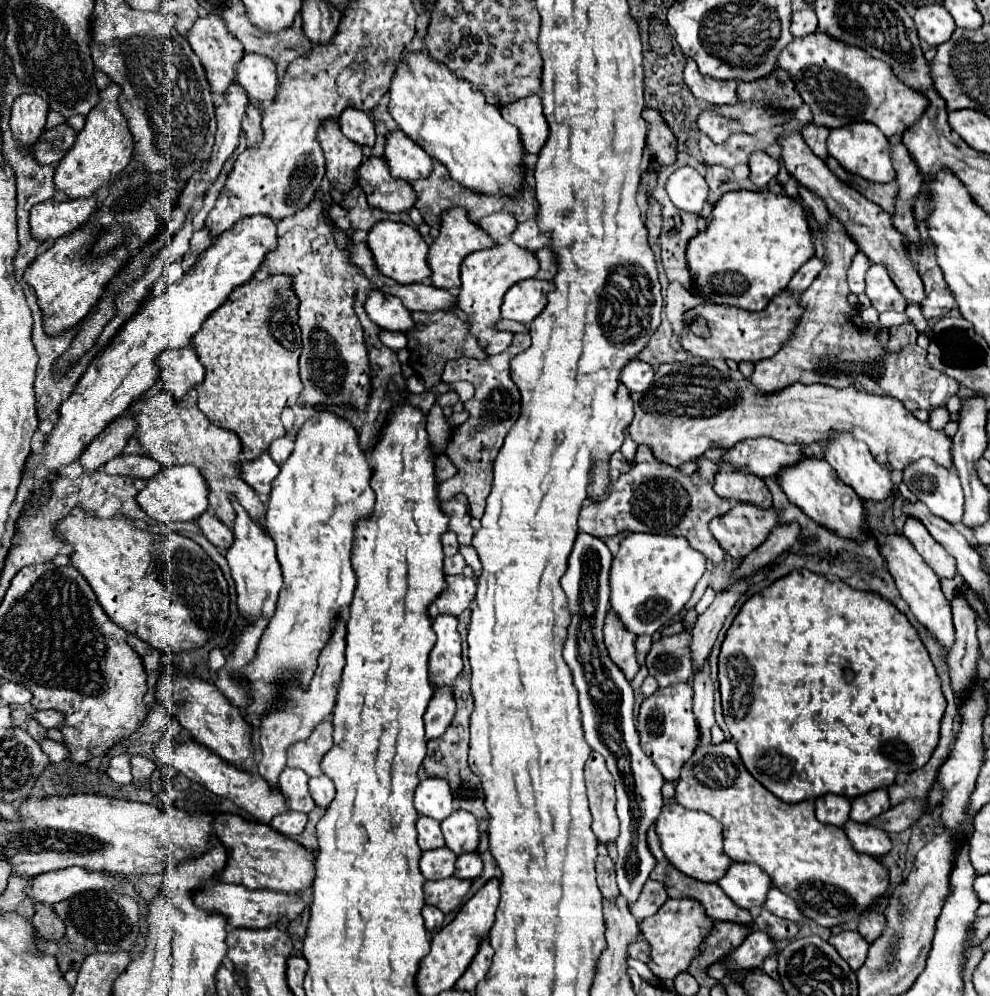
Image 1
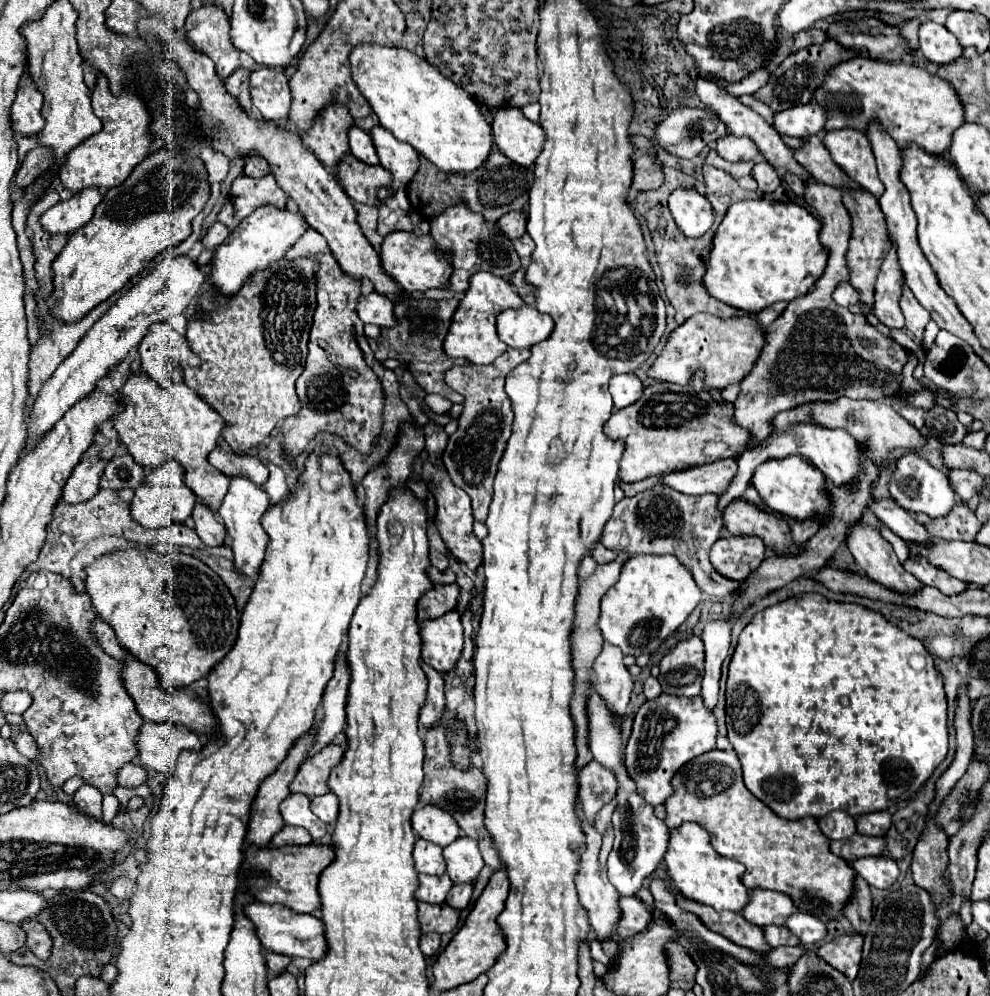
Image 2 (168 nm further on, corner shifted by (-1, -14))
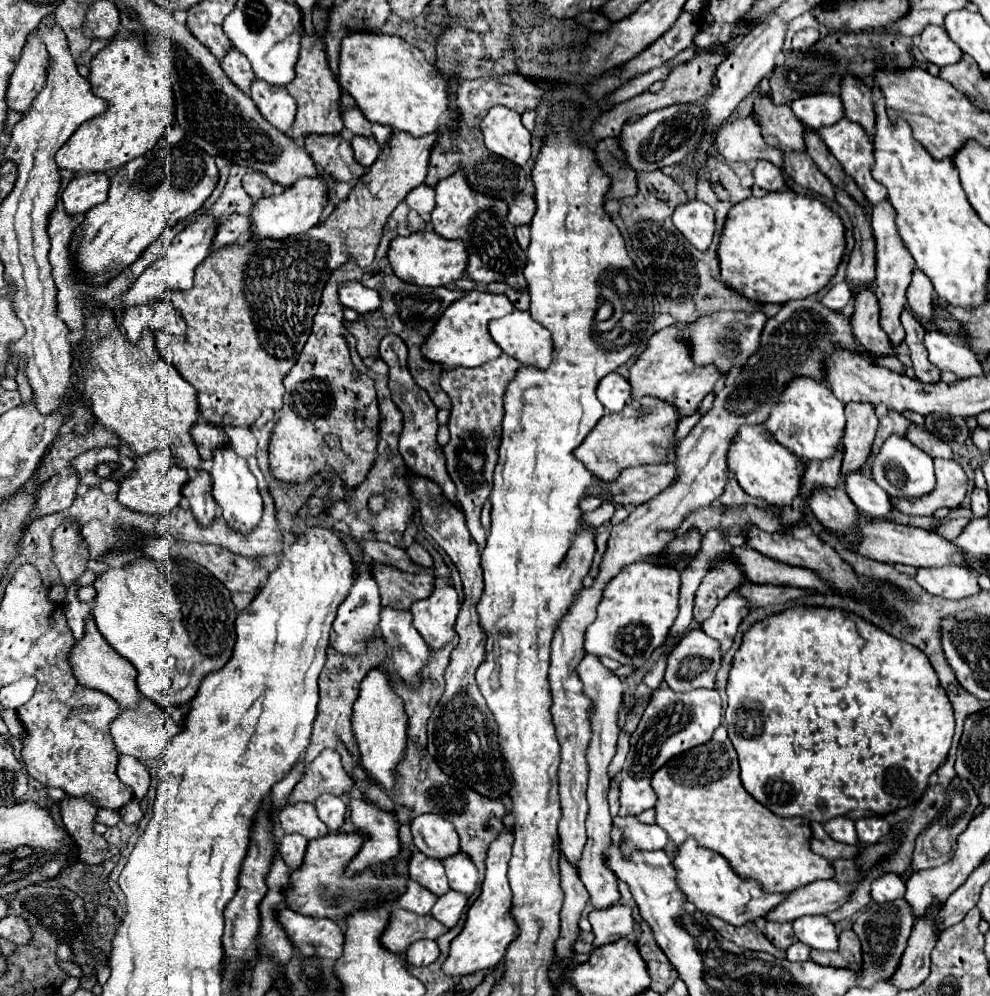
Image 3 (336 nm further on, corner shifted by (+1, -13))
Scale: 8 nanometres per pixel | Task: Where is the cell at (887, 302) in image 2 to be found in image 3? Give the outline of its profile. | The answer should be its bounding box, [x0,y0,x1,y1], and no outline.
[872,199,914,345]

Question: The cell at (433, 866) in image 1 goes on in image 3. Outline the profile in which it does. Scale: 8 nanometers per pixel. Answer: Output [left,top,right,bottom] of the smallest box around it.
[398,883,436,915]

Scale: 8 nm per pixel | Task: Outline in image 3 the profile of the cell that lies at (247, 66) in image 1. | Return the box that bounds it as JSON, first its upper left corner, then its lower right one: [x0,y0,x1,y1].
[250,81,296,133]

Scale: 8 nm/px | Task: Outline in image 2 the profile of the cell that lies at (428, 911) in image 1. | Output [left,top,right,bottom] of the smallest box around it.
[420,932,440,958]

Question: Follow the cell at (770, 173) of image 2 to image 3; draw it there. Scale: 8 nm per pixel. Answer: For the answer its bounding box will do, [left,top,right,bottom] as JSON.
[718,161,846,303]

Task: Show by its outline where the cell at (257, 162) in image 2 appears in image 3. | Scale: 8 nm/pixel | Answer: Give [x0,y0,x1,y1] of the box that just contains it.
[244,171,272,201]

